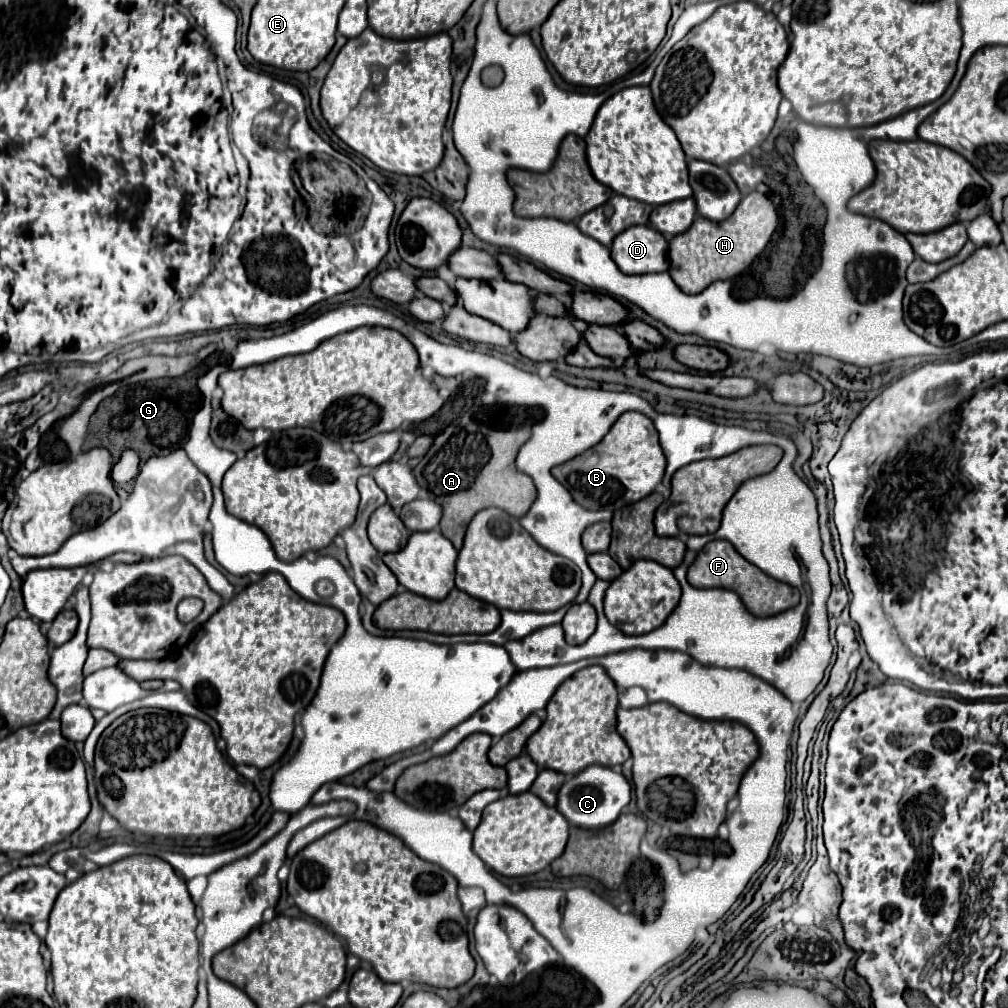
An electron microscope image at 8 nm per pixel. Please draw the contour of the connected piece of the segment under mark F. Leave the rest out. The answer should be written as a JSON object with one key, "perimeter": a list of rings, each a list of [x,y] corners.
{"perimeter":[[[713,540],[713,542],[705,544],[703,550],[699,552],[697,560],[689,566],[687,580],[695,588],[727,588],[727,590],[737,592],[739,598],[743,600],[745,608],[755,616],[773,616],[777,612],[789,610],[799,604],[797,588],[767,576],[763,570],[759,570],[757,566],[747,562],[727,540]]]}

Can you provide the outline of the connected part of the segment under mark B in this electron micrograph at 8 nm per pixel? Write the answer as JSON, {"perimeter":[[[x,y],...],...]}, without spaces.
{"perimeter":[[[625,412],[597,446],[555,466],[551,472],[583,508],[615,512],[655,490],[665,474],[665,454],[653,422],[641,412]]]}

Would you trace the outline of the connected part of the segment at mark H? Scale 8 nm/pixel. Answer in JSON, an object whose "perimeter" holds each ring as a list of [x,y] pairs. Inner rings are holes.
{"perimeter":[[[761,192],[743,196],[737,210],[723,222],[713,222],[697,216],[691,228],[669,240],[669,274],[685,294],[697,294],[711,282],[729,280],[741,274],[765,250],[773,232],[779,226],[775,204]]]}

